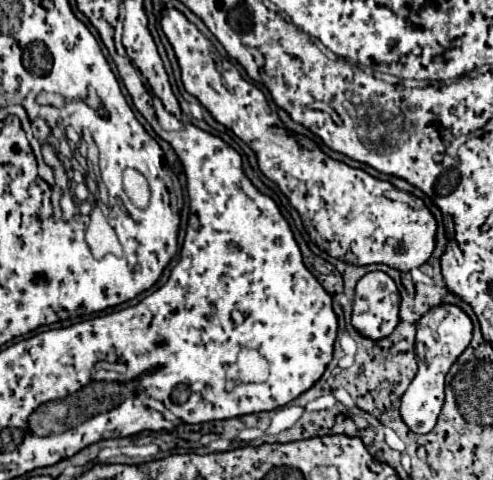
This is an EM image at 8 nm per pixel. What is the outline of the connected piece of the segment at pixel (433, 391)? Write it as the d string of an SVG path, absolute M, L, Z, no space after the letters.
M443 304L437 308L431 308L421 320L419 320L419 330L417 330L417 348L421 356L427 358L417 358L419 372L409 384L407 392L401 398L401 416L403 422L417 434L427 434L433 430L437 416L443 406L443 386L445 386L445 374L449 372L451 364L459 358L459 354L469 346L471 342L471 320L469 316L453 304Z

